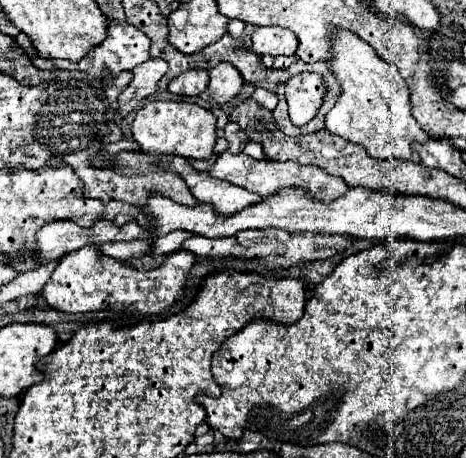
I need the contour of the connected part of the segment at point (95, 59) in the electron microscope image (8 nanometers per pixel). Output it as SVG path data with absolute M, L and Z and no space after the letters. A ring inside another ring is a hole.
M108 20L108 36L106 36L106 40L100 46L96 46L92 52L88 52L86 58L82 58L78 64L72 64L68 60L54 60L54 64L58 68L62 68L62 70L86 72L94 80L104 82L106 78L118 76L122 70L134 70L136 66L140 66L148 58L150 58L150 40L148 40L148 36L144 36L144 32L140 32L138 28L134 28L134 26L126 24L126 22L116 24L116 22Z

